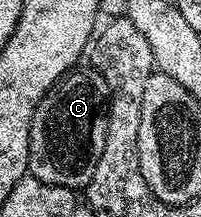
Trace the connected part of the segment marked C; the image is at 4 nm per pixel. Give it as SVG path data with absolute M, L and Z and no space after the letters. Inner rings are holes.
M74 68L65 75L39 100L33 113L29 129L29 168L32 177L47 184L59 184L70 188L84 188L89 185L91 176L103 156L103 140L111 121L111 95L107 80L92 68Z

